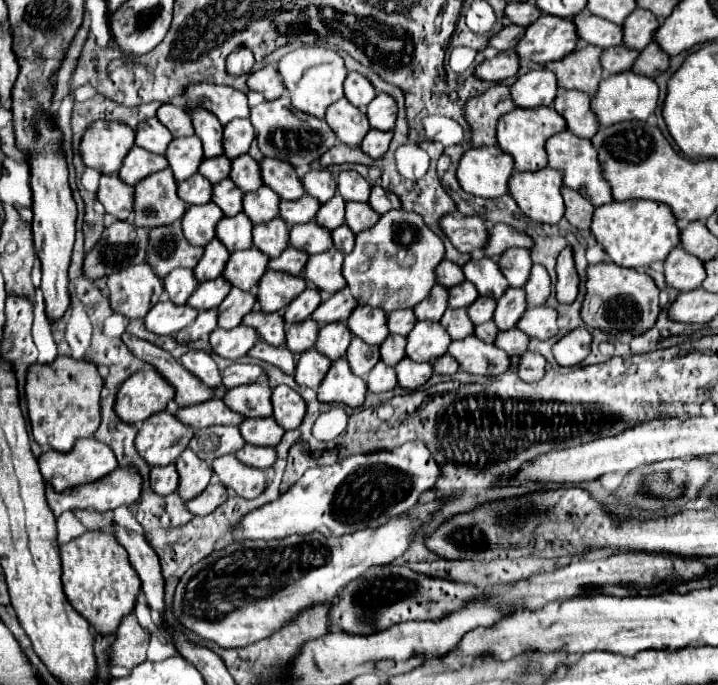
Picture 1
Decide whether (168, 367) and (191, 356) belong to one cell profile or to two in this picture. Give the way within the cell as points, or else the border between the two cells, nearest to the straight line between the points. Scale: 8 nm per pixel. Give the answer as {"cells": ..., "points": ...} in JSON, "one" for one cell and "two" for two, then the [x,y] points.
{"cells":"two","points":[[179,360],[184,369],[194,375],[200,383],[218,392]]}

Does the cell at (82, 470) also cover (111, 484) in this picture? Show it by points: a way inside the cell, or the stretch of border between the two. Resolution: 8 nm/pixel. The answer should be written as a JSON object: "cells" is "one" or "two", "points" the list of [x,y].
{"cells":"two","points":[[47,484],[50,484],[54,491],[61,493],[62,491],[70,490],[72,487],[82,486],[83,484],[103,479],[119,466]]}

